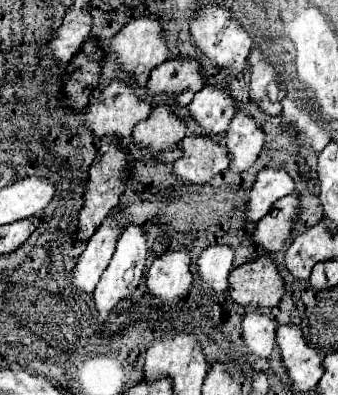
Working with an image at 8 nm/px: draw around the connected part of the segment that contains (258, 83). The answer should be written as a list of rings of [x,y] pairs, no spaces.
[[[258,45],[252,49],[250,67],[252,67],[250,99],[254,99],[268,115],[278,115],[282,111],[282,105],[280,103],[272,103],[268,93],[266,93],[266,87],[270,85],[270,81],[274,81],[278,77],[278,69],[272,63],[266,61],[266,57],[262,55]]]

